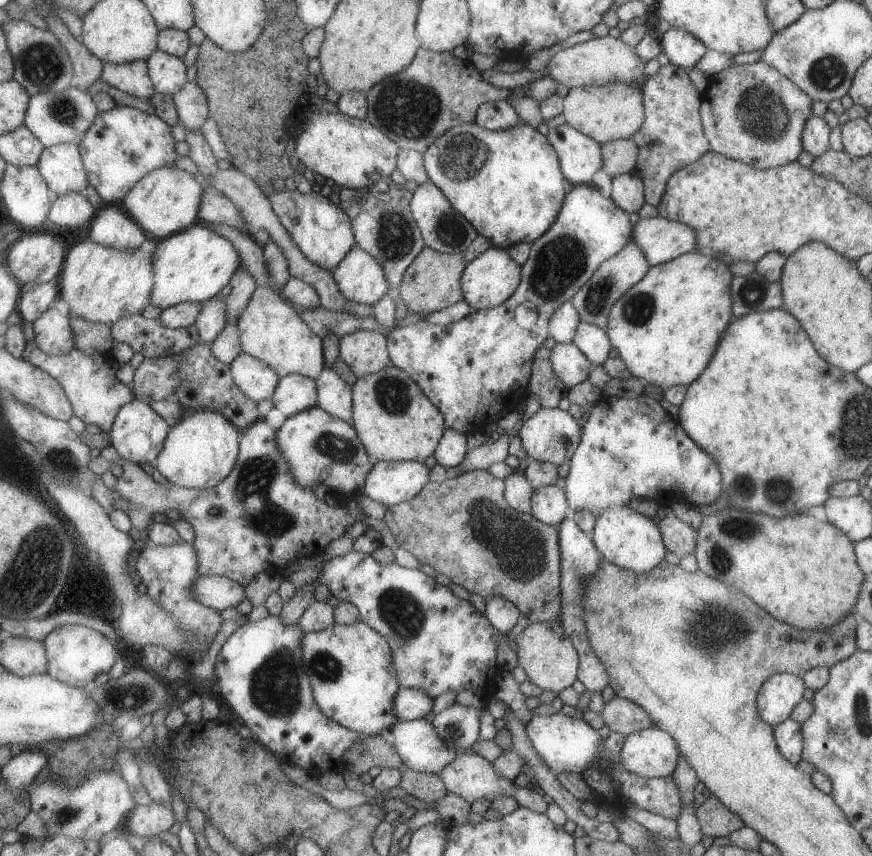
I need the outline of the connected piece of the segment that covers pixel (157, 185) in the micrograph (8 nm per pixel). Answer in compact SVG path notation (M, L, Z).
M175 166L161 167L141 177L119 206L133 222L142 227L148 239L158 241L197 222L197 209L202 191L200 182L198 176L190 175Z

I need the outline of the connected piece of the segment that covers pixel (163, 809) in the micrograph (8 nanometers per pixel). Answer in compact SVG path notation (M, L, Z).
M153 802L146 806L135 804L125 820L125 829L148 838L167 830L174 822L171 807Z

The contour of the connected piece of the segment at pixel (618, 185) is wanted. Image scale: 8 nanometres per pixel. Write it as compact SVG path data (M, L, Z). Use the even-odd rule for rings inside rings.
M633 173L615 175L611 179L610 199L627 214L637 213L644 203L644 186Z

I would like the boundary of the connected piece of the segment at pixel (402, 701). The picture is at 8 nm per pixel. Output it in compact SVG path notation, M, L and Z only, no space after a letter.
M400 688L394 696L393 712L398 721L424 719L431 712L432 698L418 688Z

